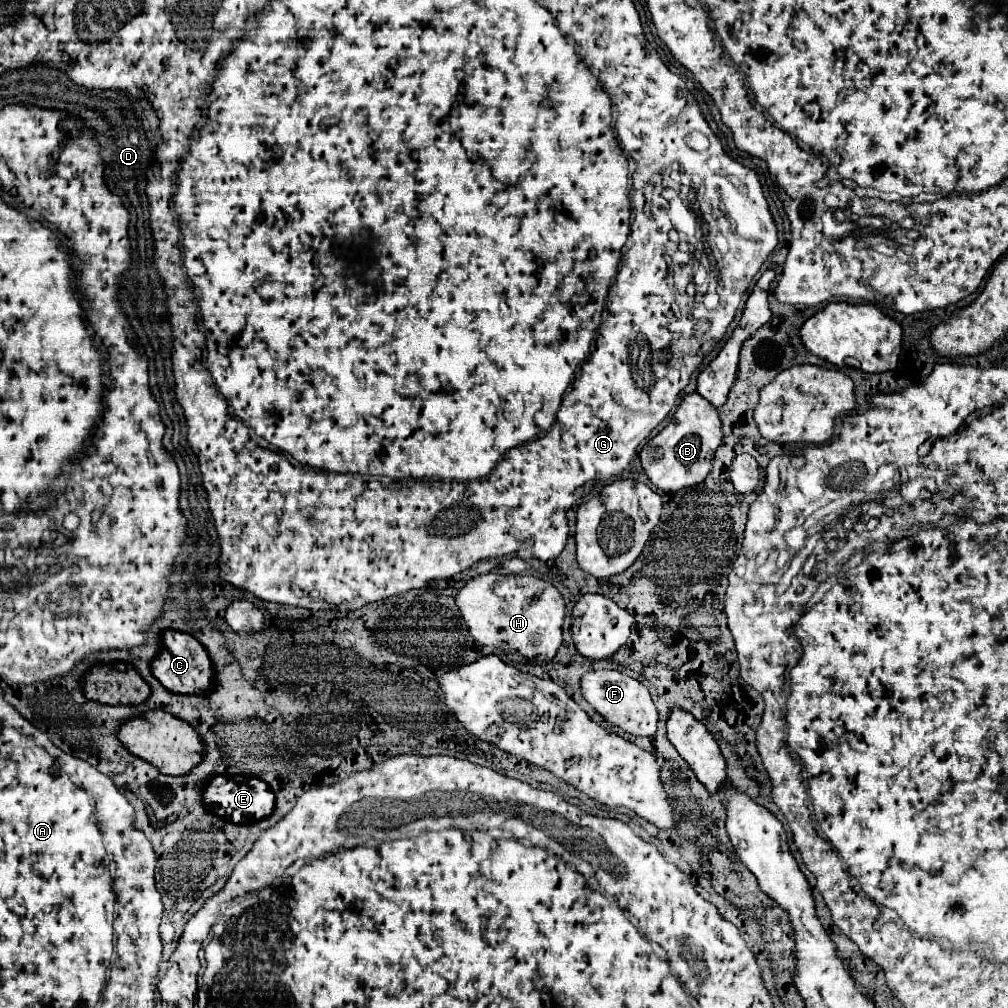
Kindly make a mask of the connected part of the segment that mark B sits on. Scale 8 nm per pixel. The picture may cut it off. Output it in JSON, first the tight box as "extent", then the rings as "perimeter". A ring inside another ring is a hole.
{"extent":[640,392,722,492],"perimeter":[[[698,392],[688,394],[678,406],[674,418],[662,428],[652,440],[648,440],[640,452],[642,468],[648,480],[664,490],[676,492],[700,484],[712,470],[712,458],[716,448],[722,444],[722,422],[718,410],[704,400]]]}

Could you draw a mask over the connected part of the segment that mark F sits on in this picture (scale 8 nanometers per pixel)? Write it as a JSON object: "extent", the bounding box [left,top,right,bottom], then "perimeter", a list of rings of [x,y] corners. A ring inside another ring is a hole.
{"extent":[582,670,658,736],"perimeter":[[[590,670],[582,678],[582,694],[590,702],[590,706],[602,714],[612,724],[620,726],[624,732],[634,736],[652,736],[658,730],[658,710],[650,698],[648,688],[618,670]]]}

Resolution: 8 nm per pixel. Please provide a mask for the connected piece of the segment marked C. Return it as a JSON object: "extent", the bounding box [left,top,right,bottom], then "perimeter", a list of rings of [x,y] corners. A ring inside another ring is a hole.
{"extent":[152,630,216,696],"perimeter":[[[176,630],[164,632],[164,650],[152,662],[152,674],[162,682],[164,688],[176,694],[204,696],[204,694],[212,694],[212,690],[216,688],[216,670],[204,646],[194,636]]]}

